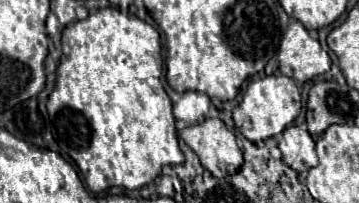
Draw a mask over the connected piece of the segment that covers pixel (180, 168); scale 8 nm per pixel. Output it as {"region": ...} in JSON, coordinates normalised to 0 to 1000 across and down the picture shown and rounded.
{"region":[[[501,690],[501,734],[515,768],[513,803],[487,818],[496,872],[515,901],[532,897],[552,857],[563,857],[568,833],[552,783],[552,768]]]}

